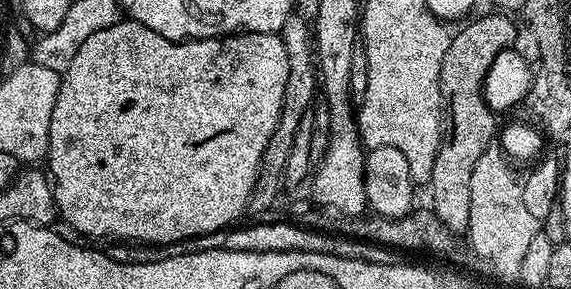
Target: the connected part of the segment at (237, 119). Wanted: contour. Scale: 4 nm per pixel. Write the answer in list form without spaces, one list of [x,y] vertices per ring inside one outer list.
[[[129,18],[109,25],[109,29],[93,33],[93,37],[88,37],[81,44],[81,49],[77,49],[69,69],[62,72],[57,101],[53,105],[53,117],[49,121],[49,145],[45,163],[46,166],[51,166],[49,175],[53,180],[58,218],[69,222],[74,229],[95,241],[107,239],[106,241],[137,243],[172,243],[222,231],[238,224],[242,220],[239,218],[247,211],[247,203],[251,200],[255,183],[259,179],[259,166],[263,163],[265,145],[269,145],[273,129],[277,129],[287,80],[288,56],[282,34],[279,33],[266,35],[249,31],[217,39],[188,39],[175,43]]]

